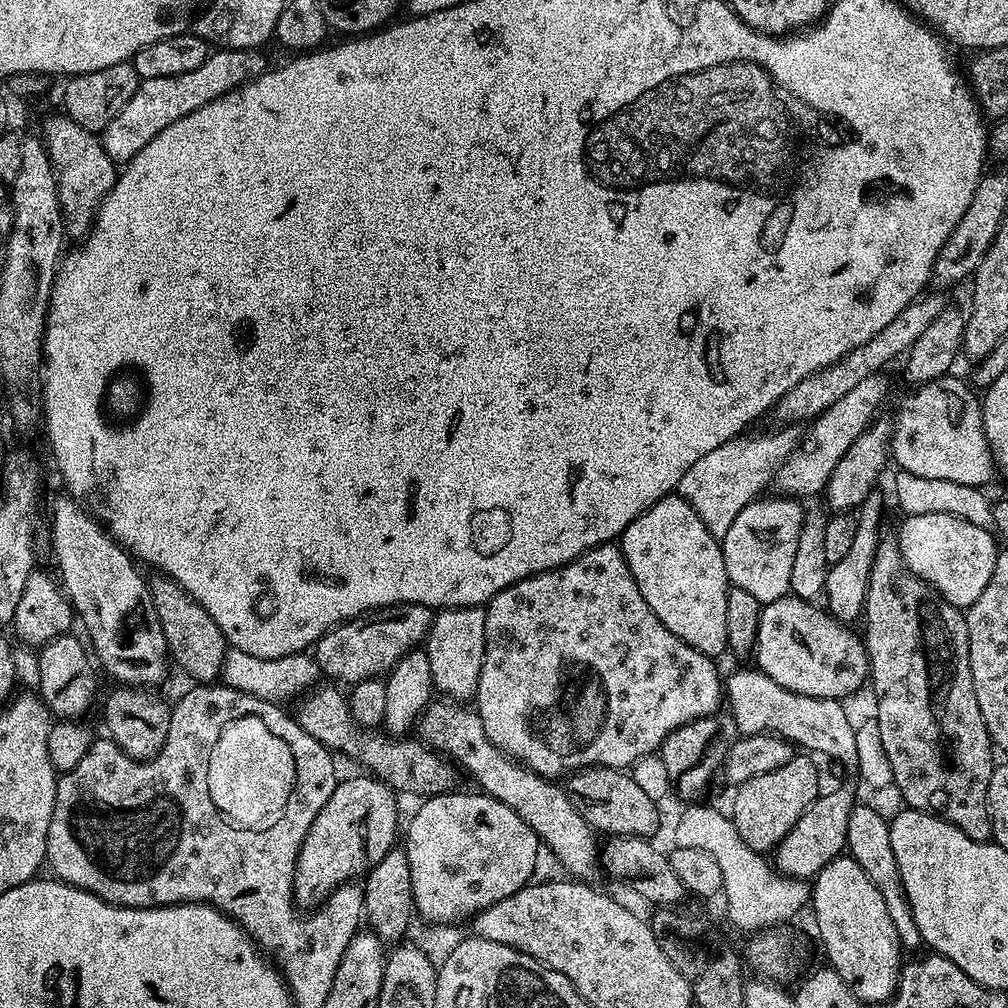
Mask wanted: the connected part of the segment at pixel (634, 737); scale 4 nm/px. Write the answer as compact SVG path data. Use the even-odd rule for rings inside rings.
M615 543L600 544L589 548L577 560L571 560L563 568L551 568L548 572L537 572L528 576L509 588L503 588L493 600L486 605L486 654L482 662L480 685L474 697L475 707L480 713L486 734L498 745L507 756L529 767L540 776L560 778L579 769L589 766L627 769L644 756L653 755L660 743L678 726L702 716L716 716L720 702L725 699L725 681L720 680L720 672L716 669L717 661L713 657L702 654L694 646L690 646L678 634L674 633L660 620L658 614L651 609L638 582L628 569L624 552Z

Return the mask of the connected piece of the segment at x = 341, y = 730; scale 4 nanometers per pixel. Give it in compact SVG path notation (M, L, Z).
M319 688L309 691L299 701L300 709L295 709L294 715L297 722L311 736L318 738L318 742L322 742L325 748L336 754L345 752L350 759L357 760L364 767L361 769L367 770L376 779L384 781L389 788L400 794L417 792L420 798L427 798L457 787L457 769L453 761L441 755L435 747L419 739L416 741L408 740L412 738L397 738L387 731L373 730L371 727L357 724L352 719L348 696L345 693L340 693L336 688Z

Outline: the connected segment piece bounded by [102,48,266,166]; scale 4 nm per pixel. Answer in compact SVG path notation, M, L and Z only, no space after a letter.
M225 48L213 51L198 66L198 70L186 70L186 74L174 74L173 76L159 76L149 80L141 80L134 98L122 106L118 118L110 122L102 133L102 143L106 154L115 160L117 165L127 165L146 146L146 142L151 142L153 138L158 138L170 122L178 122L178 118L186 118L186 114L194 114L206 102L214 102L222 94L240 87L247 80L252 80L255 76L261 76L266 71L263 51L251 48Z

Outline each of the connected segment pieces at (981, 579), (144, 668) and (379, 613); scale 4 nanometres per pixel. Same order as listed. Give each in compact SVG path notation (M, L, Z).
M952 513L909 515L904 521L906 522L900 528L898 543L908 571L913 576L921 576L958 609L967 610L971 604L978 602L982 590L986 590L986 582L990 582L990 574L994 574L998 551L997 537L989 529L974 526Z
M67 498L68 500L60 500L52 508L52 546L60 566L60 572L58 571L59 579L62 581L62 587L69 600L72 601L73 609L77 613L80 612L84 615L84 620L88 623L88 636L87 639L90 641L92 639L91 647L94 649L96 647L95 655L98 657L100 655L100 660L104 663L104 668L112 676L117 676L117 681L120 682L135 682L140 686L156 686L160 679L164 676L164 671L167 670L168 664L170 668L170 653L168 651L168 643L166 638L162 634L162 626L158 622L158 614L154 610L154 602L152 601L152 589L150 587L149 581L146 579L144 581L144 576L135 568L137 565L134 563L133 557L129 555L125 549L121 548L115 540L112 539L111 535L106 531L103 524L92 515L91 512L87 511L83 503L77 502L75 499Z
M391 604L389 608L374 608L331 628L316 641L314 658L326 676L337 676L347 682L380 678L391 672L407 652L425 643L433 619L433 609L425 604Z

